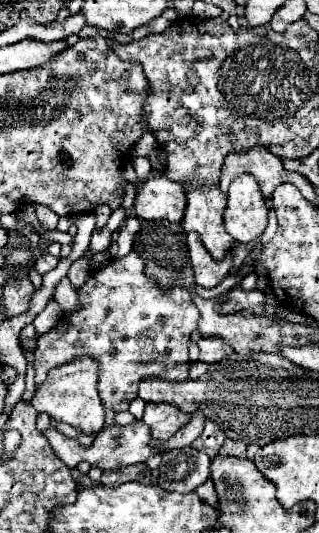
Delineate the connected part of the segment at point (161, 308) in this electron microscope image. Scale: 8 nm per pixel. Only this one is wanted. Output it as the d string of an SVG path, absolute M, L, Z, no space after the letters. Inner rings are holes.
M131 250L123 258L111 258L107 266L89 270L89 278L77 290L77 296L81 308L67 312L51 332L37 338L37 350L33 352L37 386L43 384L51 368L89 356L99 362L97 388L101 394L101 402L107 410L117 412L117 410L127 410L131 400L137 398L137 382L141 382L141 378L161 378L171 382L189 380L189 366L191 366L189 336L197 328L197 320L199 320L199 310L197 306L193 306L189 290L173 288L171 292L169 290L163 292L157 286L157 282L145 276L145 260L135 250Z

